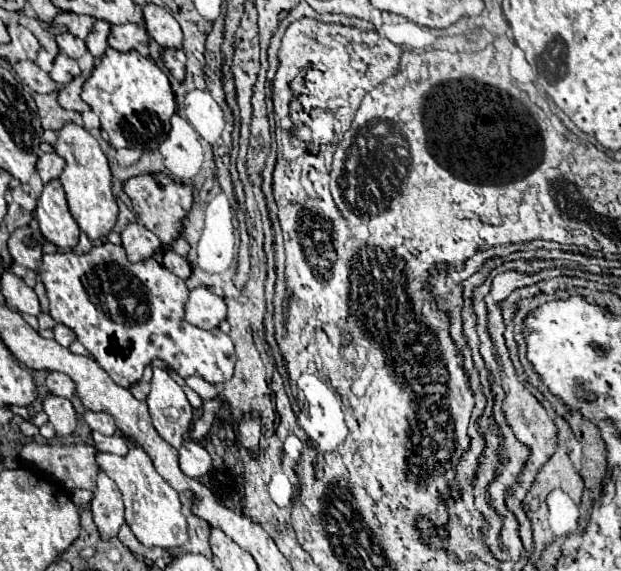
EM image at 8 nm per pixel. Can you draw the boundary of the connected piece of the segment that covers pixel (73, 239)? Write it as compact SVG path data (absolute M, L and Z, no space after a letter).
M53 179L45 185L41 197L37 199L35 217L39 221L39 229L45 235L47 241L55 243L61 249L71 249L79 241L79 225L69 213L65 191L59 183L59 179Z

